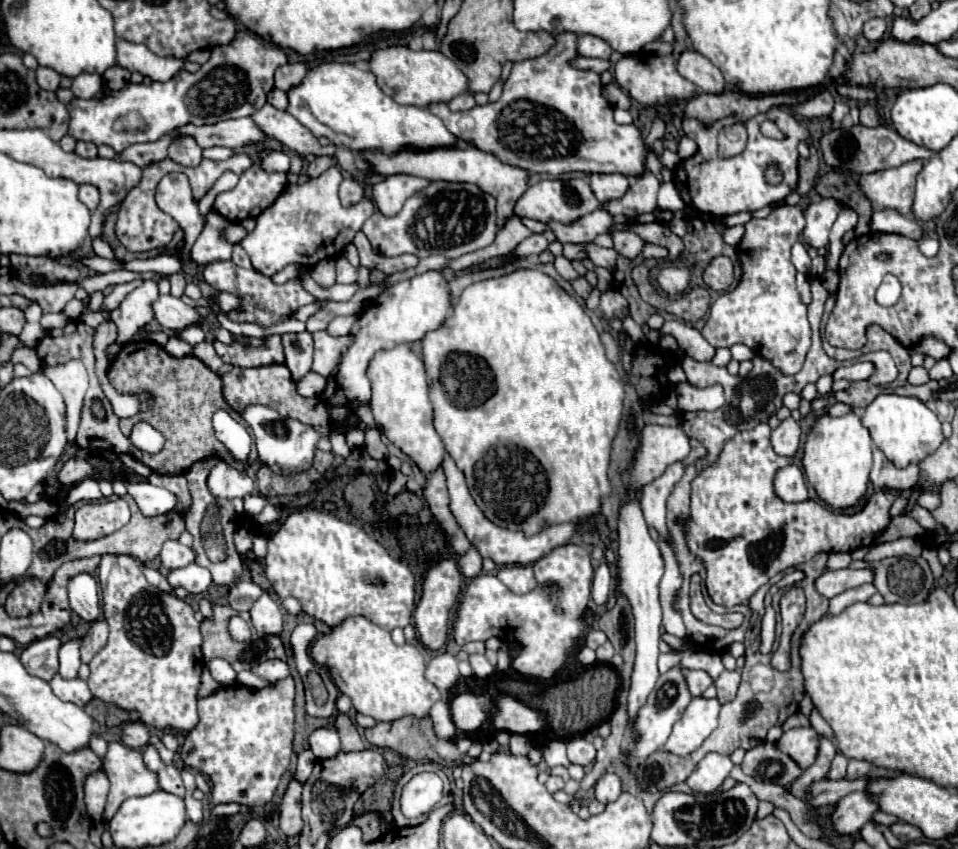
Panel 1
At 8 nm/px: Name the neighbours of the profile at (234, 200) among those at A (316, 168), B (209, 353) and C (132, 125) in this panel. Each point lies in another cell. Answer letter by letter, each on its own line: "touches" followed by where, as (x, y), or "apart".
A: apart
B: apart
C: apart

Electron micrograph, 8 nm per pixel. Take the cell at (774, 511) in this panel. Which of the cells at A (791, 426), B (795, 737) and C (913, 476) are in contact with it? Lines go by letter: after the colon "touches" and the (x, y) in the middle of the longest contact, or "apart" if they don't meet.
A: touches (773, 448)
B: apart
C: touches (887, 488)

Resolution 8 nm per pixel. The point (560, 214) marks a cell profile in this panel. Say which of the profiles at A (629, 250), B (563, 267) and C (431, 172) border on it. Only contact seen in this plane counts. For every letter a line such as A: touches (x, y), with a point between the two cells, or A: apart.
A: apart
B: apart
C: touches (519, 197)

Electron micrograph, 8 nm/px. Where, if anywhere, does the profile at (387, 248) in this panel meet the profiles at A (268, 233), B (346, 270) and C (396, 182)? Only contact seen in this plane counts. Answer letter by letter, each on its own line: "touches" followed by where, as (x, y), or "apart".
A: touches (367, 219)
B: apart
C: touches (403, 202)

